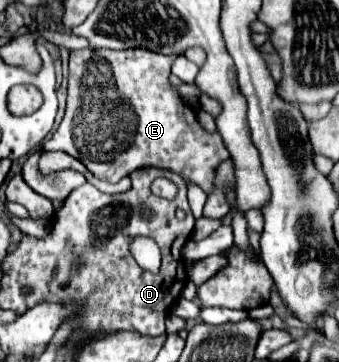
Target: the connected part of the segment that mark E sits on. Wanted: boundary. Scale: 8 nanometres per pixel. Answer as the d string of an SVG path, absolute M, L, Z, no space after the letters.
M142 48L132 50L72 50L70 52L70 82L68 82L68 106L64 120L48 142L46 150L62 150L78 158L96 178L106 182L118 182L132 170L144 166L168 168L180 174L184 180L196 182L204 192L214 186L214 170L228 158L228 150L218 132L210 134L202 130L190 104L170 86L170 66L176 56L164 56Z

